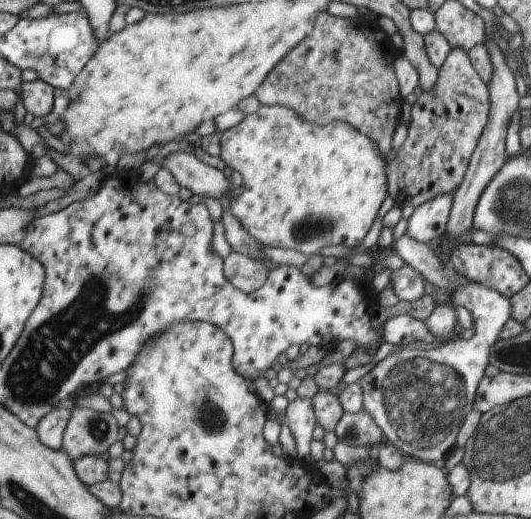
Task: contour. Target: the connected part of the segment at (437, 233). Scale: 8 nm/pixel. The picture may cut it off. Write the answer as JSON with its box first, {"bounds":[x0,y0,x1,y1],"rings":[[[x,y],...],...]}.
{"bounds":[406,191,454,243],"rings":[[[454,191],[446,194],[438,194],[426,203],[413,208],[412,214],[406,222],[406,236],[410,236],[416,242],[428,243],[436,238],[446,238],[446,220],[450,216],[450,208],[453,207],[452,196]]]}

